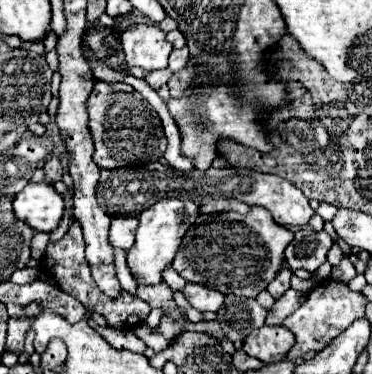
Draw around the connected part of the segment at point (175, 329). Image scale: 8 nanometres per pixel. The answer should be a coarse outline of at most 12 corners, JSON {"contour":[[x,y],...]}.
{"contour":[[163,316],[155,328],[167,340],[181,336],[185,322]]}

